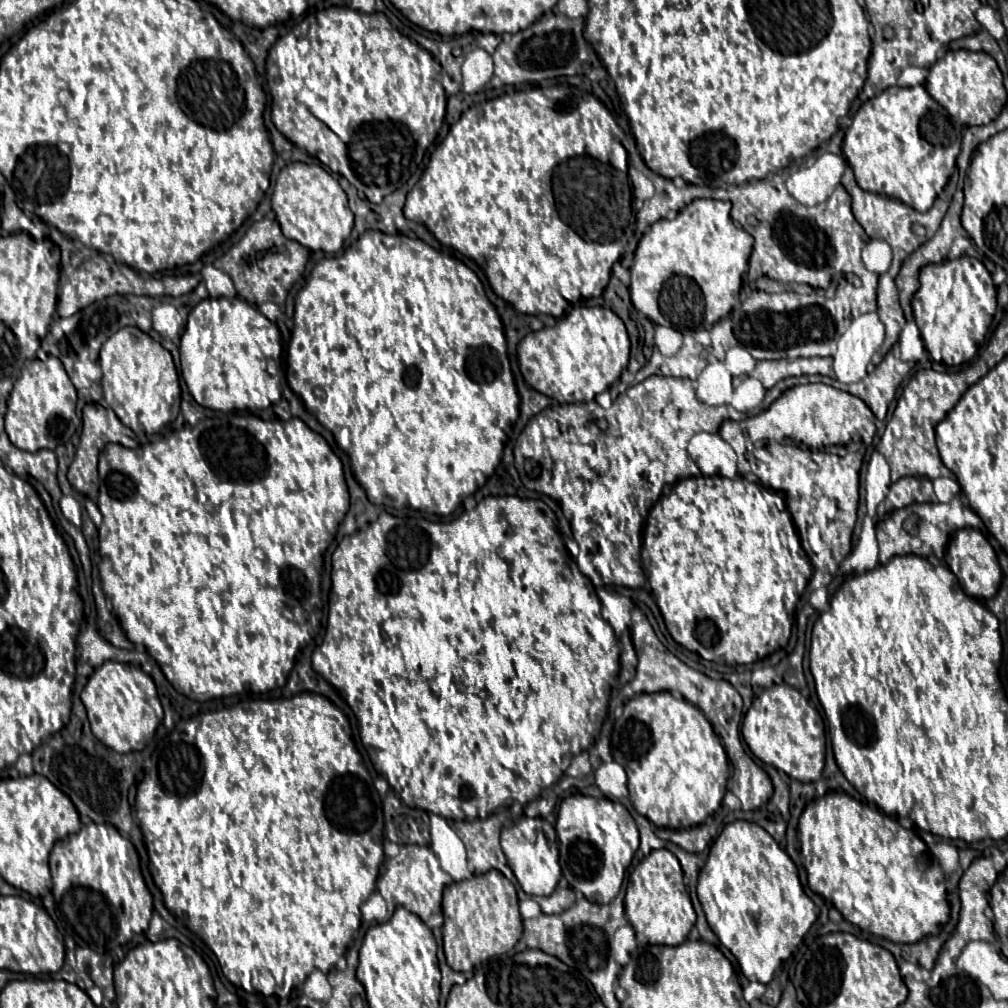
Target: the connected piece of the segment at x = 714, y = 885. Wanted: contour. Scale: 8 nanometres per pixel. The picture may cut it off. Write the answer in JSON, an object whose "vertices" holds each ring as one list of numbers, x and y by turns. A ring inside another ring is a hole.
{"vertices":[[734,821,722,829,718,839,710,847,706,865,698,875,696,893,706,913,710,929,716,933,720,943,736,957,742,973,750,981,770,983,776,969,782,965,782,961,786,961,792,955,796,945,802,941,812,923,818,919,818,907,804,893,796,865,792,863,788,853,780,849,780,845,772,839,770,833,766,833,760,825,750,821],[754,913,760,915,758,925,752,923]]}

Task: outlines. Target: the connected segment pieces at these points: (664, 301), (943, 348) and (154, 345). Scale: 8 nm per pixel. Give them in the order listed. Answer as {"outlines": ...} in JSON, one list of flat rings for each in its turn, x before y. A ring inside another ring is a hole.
{"outlines":[[[694,199,686,205,674,221,660,219,654,223,640,239,634,255,634,265,630,267,630,299,636,311,644,313,656,325,674,327,680,333,694,333,696,325,702,329,712,329,716,321,726,317,738,303,742,275,748,269,748,257,754,239,744,229,736,227,730,219,730,203,718,199]],[[962,256,924,265,918,281,920,287,912,297,912,311,928,353,948,367,970,362,985,344,986,331,996,312,997,287,991,274,982,262]],[[122,327,100,349,104,400,136,435,158,433,180,411,180,383,172,355,138,327]]]}

